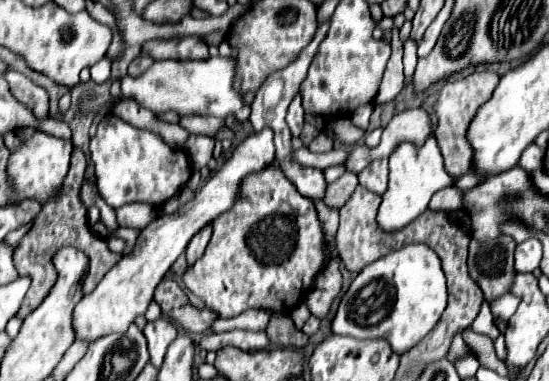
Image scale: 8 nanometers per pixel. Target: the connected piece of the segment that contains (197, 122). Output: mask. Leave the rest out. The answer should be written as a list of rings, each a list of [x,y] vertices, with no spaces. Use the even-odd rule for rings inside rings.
[[[185,115],[179,121],[181,127],[185,127],[189,133],[197,133],[197,135],[209,135],[213,137],[215,133],[219,133],[221,129],[225,129],[225,119],[217,119],[217,117],[203,117],[203,115]]]

